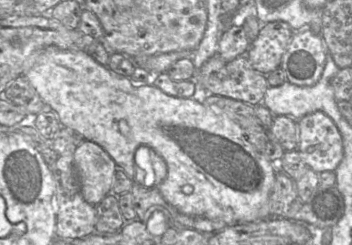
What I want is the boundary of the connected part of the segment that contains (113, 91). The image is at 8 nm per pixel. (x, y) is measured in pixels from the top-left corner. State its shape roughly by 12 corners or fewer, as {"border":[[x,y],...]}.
{"border":[[44,48],[24,76],[174,209],[271,218],[276,165],[225,113]]}

